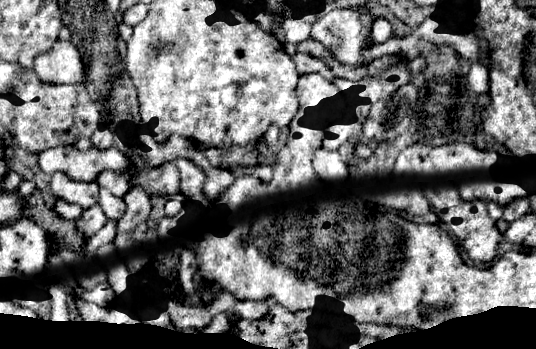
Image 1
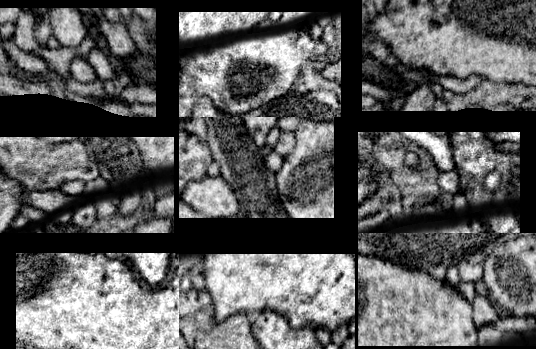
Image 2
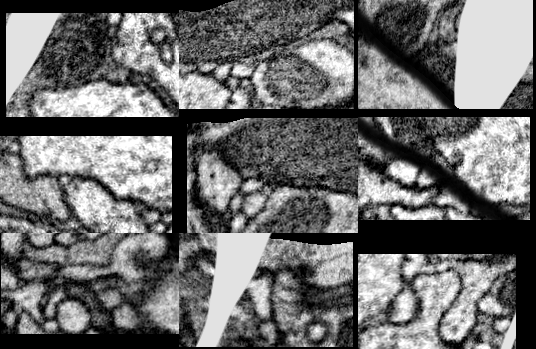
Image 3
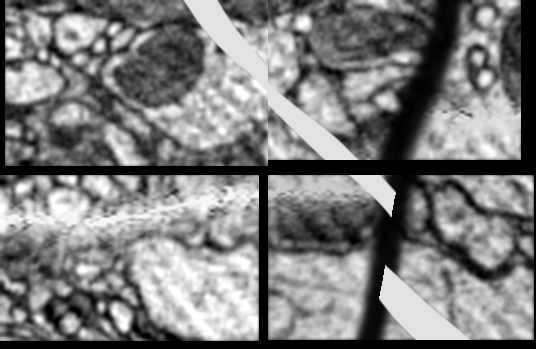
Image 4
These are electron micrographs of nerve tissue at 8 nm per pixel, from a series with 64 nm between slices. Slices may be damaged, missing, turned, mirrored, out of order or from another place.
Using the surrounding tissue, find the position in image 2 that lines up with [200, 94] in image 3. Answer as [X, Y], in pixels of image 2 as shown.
[444, 309]

